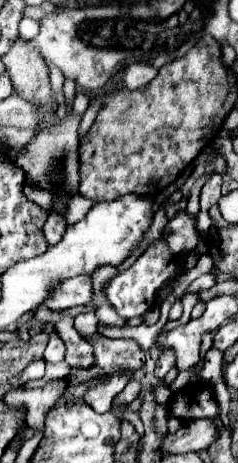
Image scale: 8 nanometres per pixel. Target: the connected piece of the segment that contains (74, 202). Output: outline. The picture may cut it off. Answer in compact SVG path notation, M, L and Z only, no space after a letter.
M76 194L76 196L68 202L68 212L64 214L64 216L66 216L66 222L72 224L72 222L76 222L76 220L82 220L82 218L88 214L88 210L92 208L92 204L94 204L94 202L90 202L86 196Z

